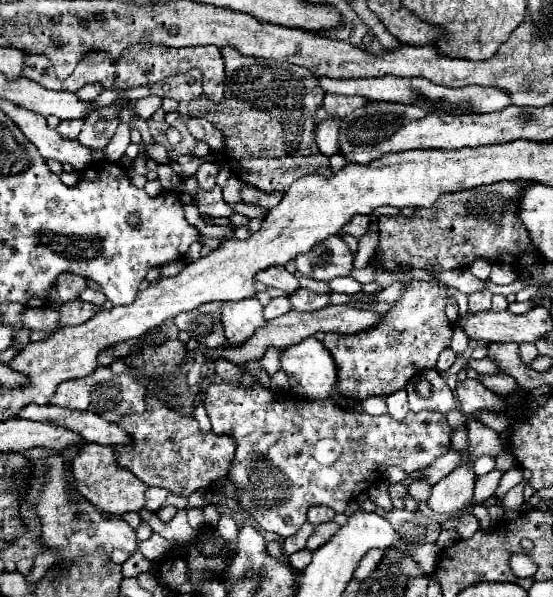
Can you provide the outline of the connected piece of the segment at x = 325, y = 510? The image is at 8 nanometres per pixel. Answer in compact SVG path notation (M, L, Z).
M314 505L308 509L308 523L312 525L318 525L318 523L326 523L326 521L332 521L336 513L330 509L330 507L324 507L324 505Z

